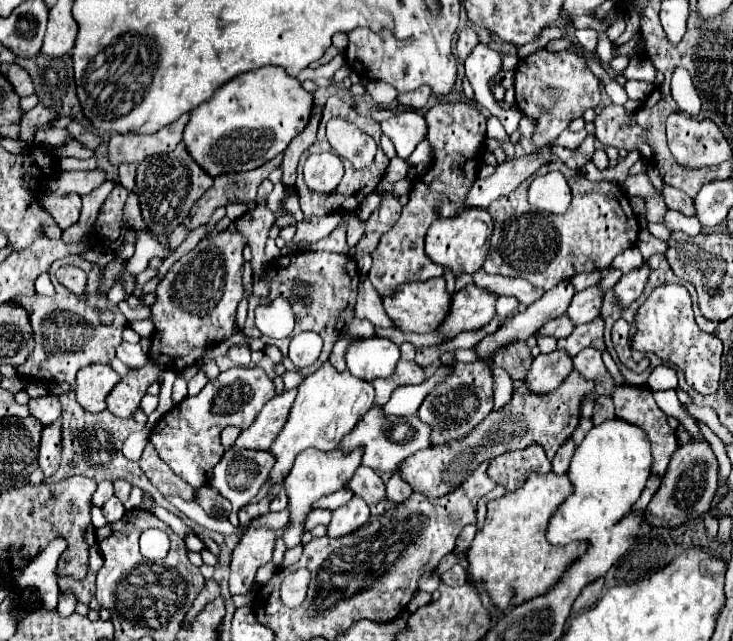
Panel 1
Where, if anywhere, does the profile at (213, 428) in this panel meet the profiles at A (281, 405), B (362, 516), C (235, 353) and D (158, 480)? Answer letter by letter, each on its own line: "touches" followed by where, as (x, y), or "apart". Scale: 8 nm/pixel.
A: touches (258, 412)
B: apart
C: touches (243, 366)
D: touches (169, 467)

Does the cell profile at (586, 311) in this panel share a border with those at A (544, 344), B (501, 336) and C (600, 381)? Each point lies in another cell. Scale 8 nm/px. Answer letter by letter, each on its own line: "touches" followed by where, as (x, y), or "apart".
A: apart
B: touches (570, 302)
C: apart

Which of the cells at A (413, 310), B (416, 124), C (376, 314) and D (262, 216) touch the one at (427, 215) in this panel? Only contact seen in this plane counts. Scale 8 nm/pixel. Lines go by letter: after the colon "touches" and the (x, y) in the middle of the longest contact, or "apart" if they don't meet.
A: touches (410, 282)
B: touches (425, 126)
C: touches (374, 287)
D: apart

